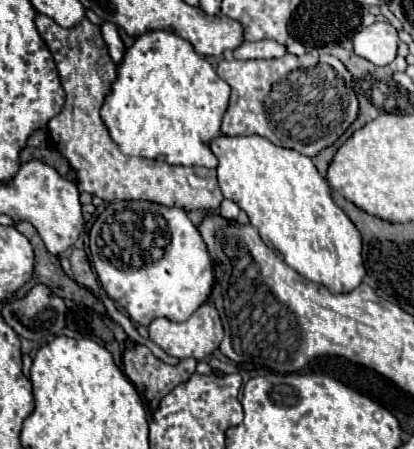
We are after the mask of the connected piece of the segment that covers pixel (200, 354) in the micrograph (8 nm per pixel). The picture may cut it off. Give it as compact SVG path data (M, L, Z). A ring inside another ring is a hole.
M203 304L199 306L187 320L183 322L173 322L169 318L155 318L149 326L149 338L165 350L169 356L175 358L195 358L195 360L205 360L213 350L219 348L219 342L223 340L223 326L219 320L219 314L213 304Z

